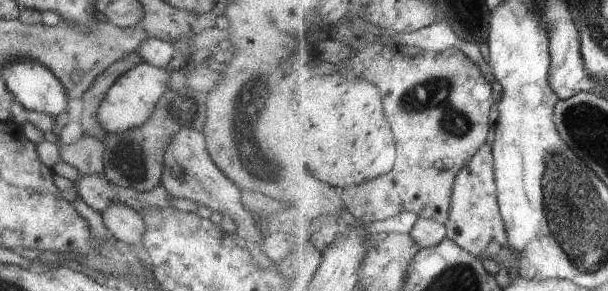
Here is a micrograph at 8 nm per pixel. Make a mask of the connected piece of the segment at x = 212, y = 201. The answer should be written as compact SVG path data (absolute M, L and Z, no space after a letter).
M200 103L195 111L195 118L190 121L191 127L186 126L182 130L178 130L174 136L172 136L170 142L167 143L166 149L163 154L163 166L162 175L160 176L160 186L176 196L176 198L182 198L192 201L196 206L205 206L211 212L218 212L223 217L229 217L236 224L235 233L238 237L244 239L244 248L248 250L252 262L258 266L258 268L270 268L274 264L262 256L262 253L256 248L256 242L254 242L253 236L258 233L256 229L256 217L252 216L240 202L241 189L238 186L234 186L214 164L210 161L205 150L205 143L203 135L201 134L202 126L204 126L204 120L206 120L206 107L202 107L204 104Z

